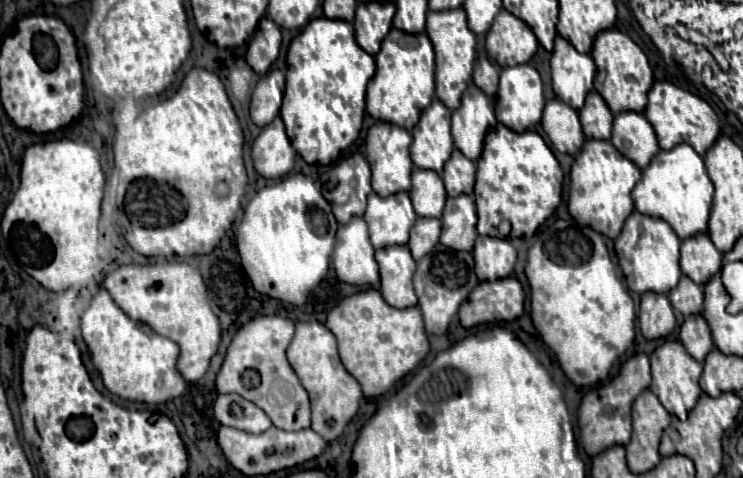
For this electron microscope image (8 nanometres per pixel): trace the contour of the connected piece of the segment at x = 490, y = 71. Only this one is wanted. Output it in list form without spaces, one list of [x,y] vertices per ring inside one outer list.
[[[478,59],[476,67],[474,67],[474,85],[478,85],[488,97],[496,97],[498,91],[498,77],[500,77],[500,69],[496,65],[492,65],[488,59]]]

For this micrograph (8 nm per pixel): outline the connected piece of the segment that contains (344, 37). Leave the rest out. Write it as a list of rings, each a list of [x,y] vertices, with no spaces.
[[[314,19],[294,37],[288,49],[286,91],[280,117],[286,123],[290,143],[306,163],[328,165],[358,139],[366,107],[366,85],[374,77],[374,71],[374,57],[358,49],[354,27],[348,21]]]

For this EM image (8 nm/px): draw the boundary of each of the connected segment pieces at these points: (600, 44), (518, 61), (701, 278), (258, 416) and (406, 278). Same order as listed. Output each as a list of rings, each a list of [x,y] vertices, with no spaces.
[[[610,29],[596,37],[592,45],[592,59],[598,67],[594,77],[594,87],[604,97],[610,111],[612,113],[624,113],[624,111],[642,113],[648,103],[648,91],[654,85],[654,75],[644,51],[628,35],[620,33],[618,29]]]
[[[502,9],[486,35],[486,51],[498,67],[506,69],[528,63],[538,51],[538,39],[524,21]]]
[[[698,233],[682,241],[680,267],[694,283],[706,285],[706,281],[722,269],[722,253],[714,247],[706,233]]]
[[[236,393],[218,395],[218,399],[214,403],[214,415],[222,425],[242,429],[242,431],[254,433],[254,435],[264,433],[266,429],[272,427],[272,421],[258,405],[246,401],[244,397],[240,397]]]
[[[392,245],[376,251],[376,261],[380,265],[380,281],[382,281],[382,297],[388,305],[396,309],[406,309],[418,303],[418,297],[412,287],[412,275],[416,269],[416,261],[410,257],[410,249],[406,245]]]

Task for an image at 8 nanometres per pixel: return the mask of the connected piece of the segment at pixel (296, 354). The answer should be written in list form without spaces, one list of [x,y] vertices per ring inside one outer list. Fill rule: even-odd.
[[[296,323],[294,339],[286,351],[292,369],[310,395],[312,403],[312,429],[326,441],[334,441],[342,435],[344,427],[358,413],[362,397],[358,381],[344,369],[338,357],[338,345],[332,331],[322,323]]]

